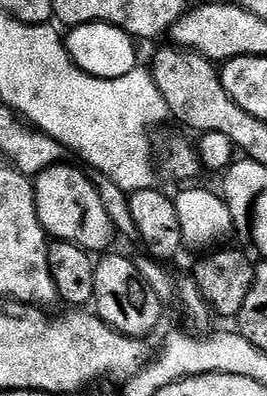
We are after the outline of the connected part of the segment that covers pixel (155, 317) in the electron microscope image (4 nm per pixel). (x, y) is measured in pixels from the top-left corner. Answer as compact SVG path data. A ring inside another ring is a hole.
M113 254L98 258L95 263L95 313L107 326L115 328L121 335L149 337L161 319L163 305L159 297L155 297L155 293L151 293L149 286L141 280L136 262L132 258L124 259L121 255Z

